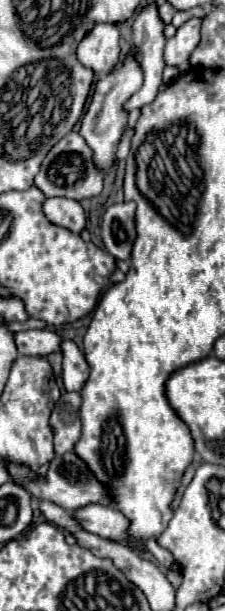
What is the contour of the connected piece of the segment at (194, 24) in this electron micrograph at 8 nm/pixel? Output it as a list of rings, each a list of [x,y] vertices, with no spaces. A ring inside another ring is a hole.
[[[191,17],[177,29],[175,37],[167,39],[165,43],[165,61],[169,65],[175,65],[181,75],[191,69],[189,55],[199,45],[199,29],[201,29],[201,19]]]

